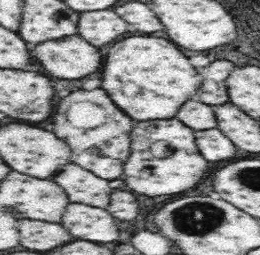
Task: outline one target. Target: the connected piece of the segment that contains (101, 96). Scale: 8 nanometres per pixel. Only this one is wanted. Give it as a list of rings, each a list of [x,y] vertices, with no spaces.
[[[75,90],[63,98],[53,114],[53,132],[71,146],[71,162],[103,180],[123,178],[125,162],[131,156],[131,132],[137,124],[125,116],[105,94],[105,90]]]

